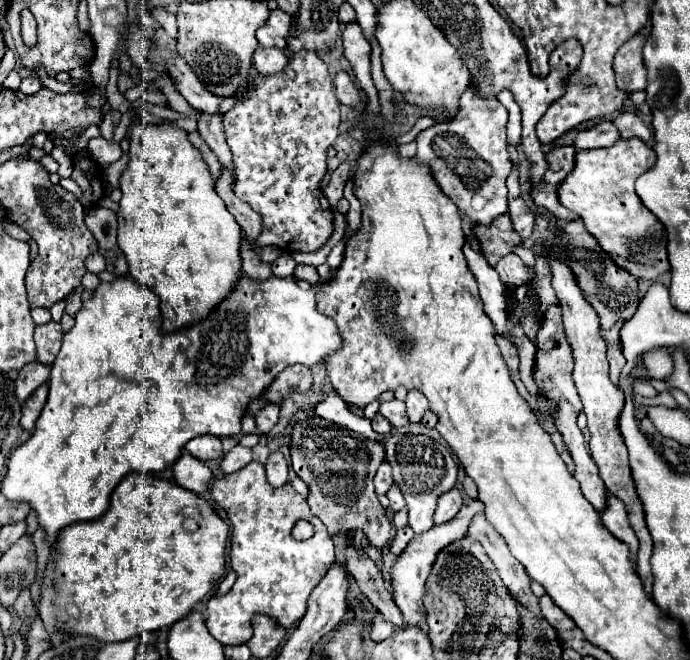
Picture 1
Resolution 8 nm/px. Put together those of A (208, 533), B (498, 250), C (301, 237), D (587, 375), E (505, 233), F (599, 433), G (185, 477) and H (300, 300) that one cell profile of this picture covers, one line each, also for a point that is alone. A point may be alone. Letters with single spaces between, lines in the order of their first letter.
A
B E
C
D F
G
H

